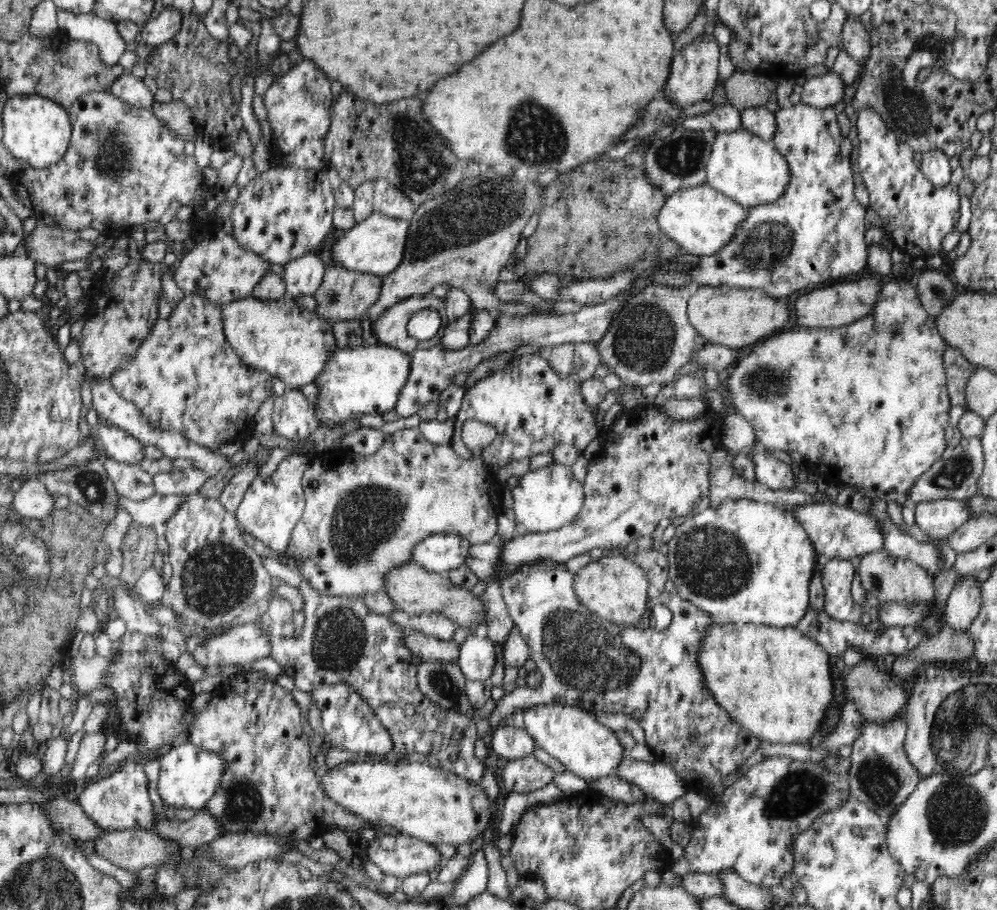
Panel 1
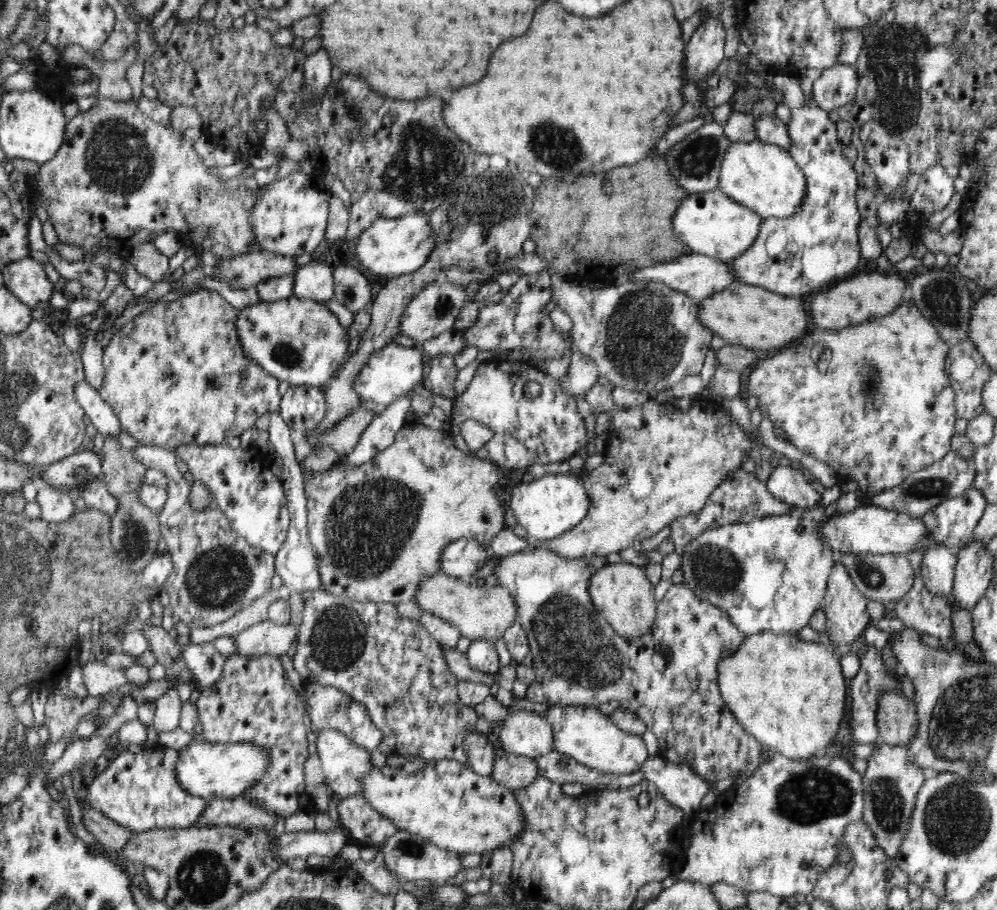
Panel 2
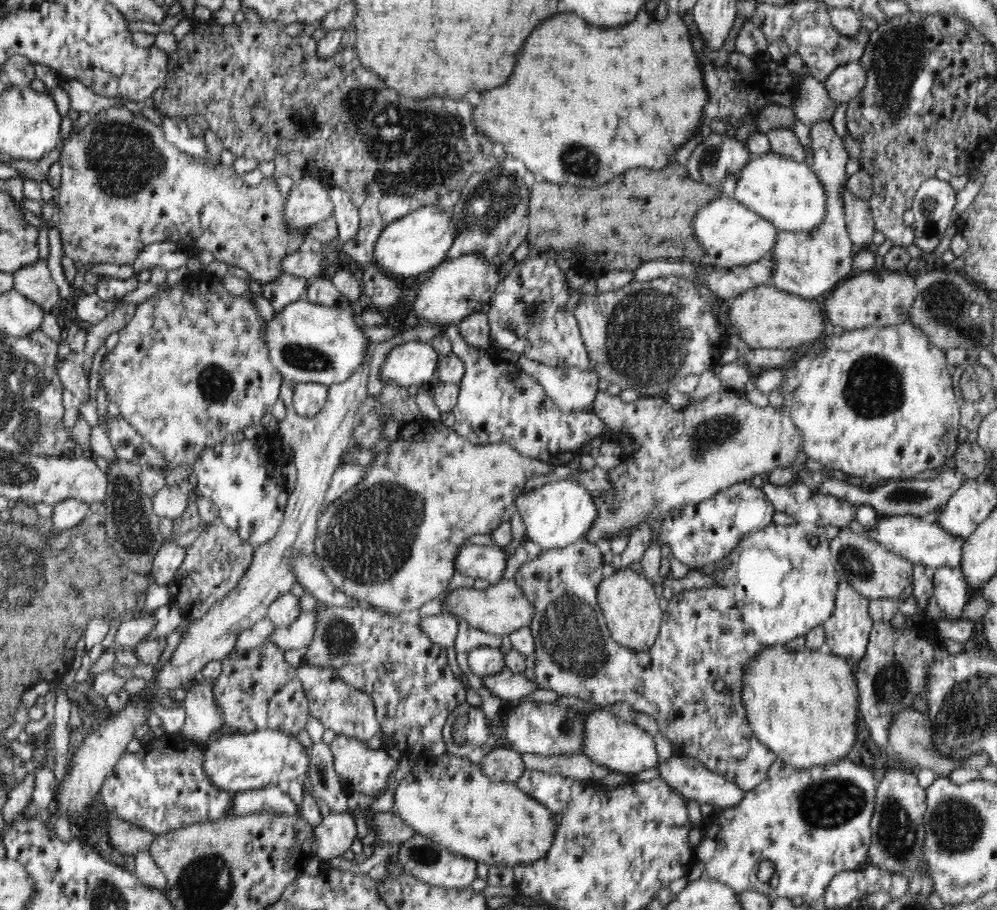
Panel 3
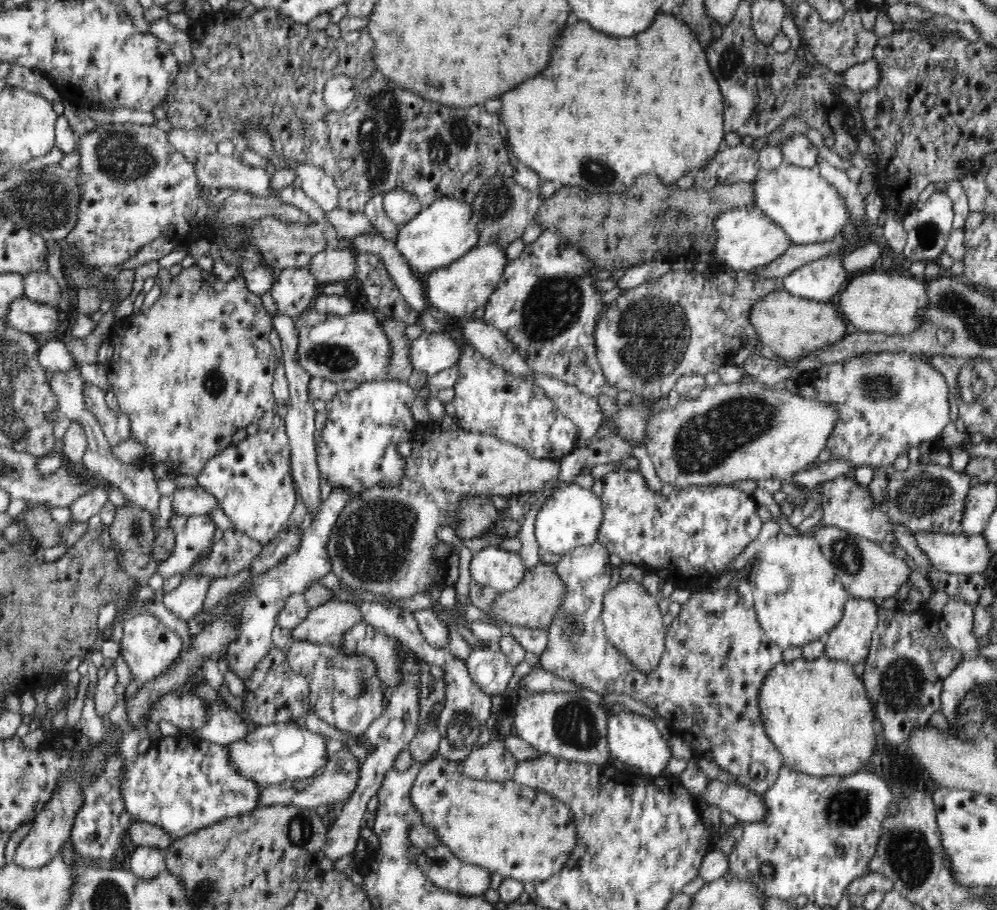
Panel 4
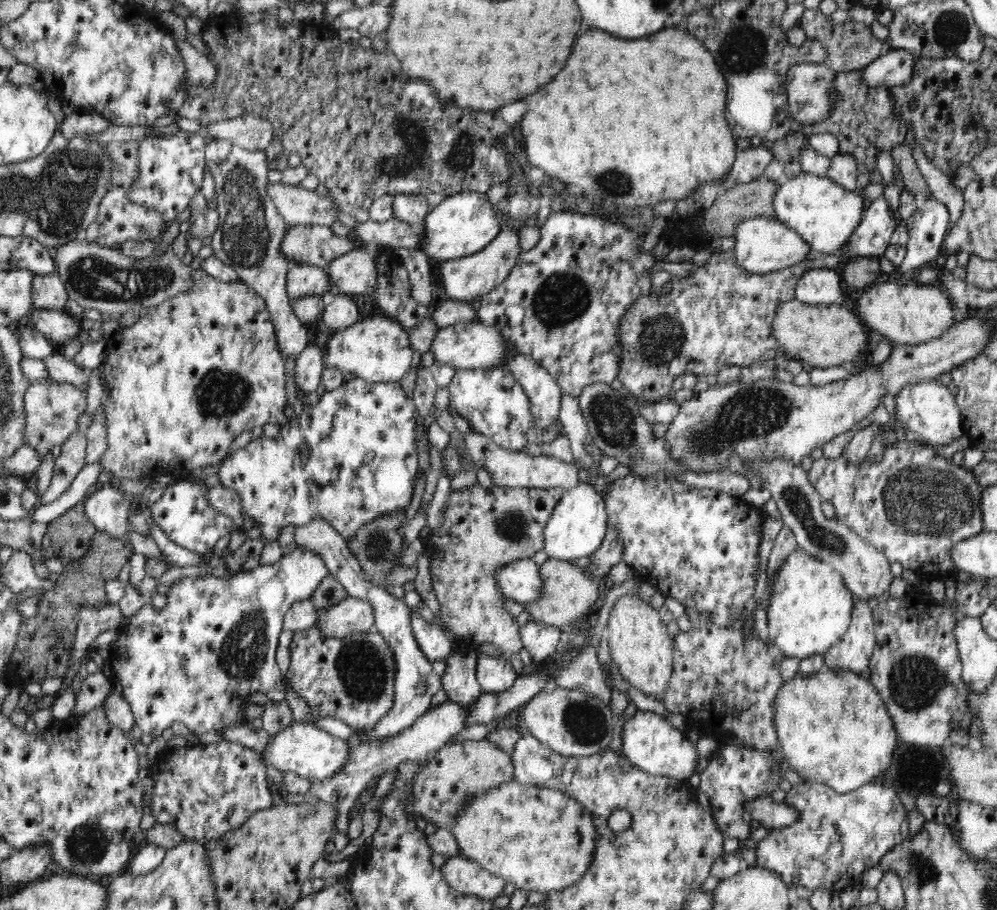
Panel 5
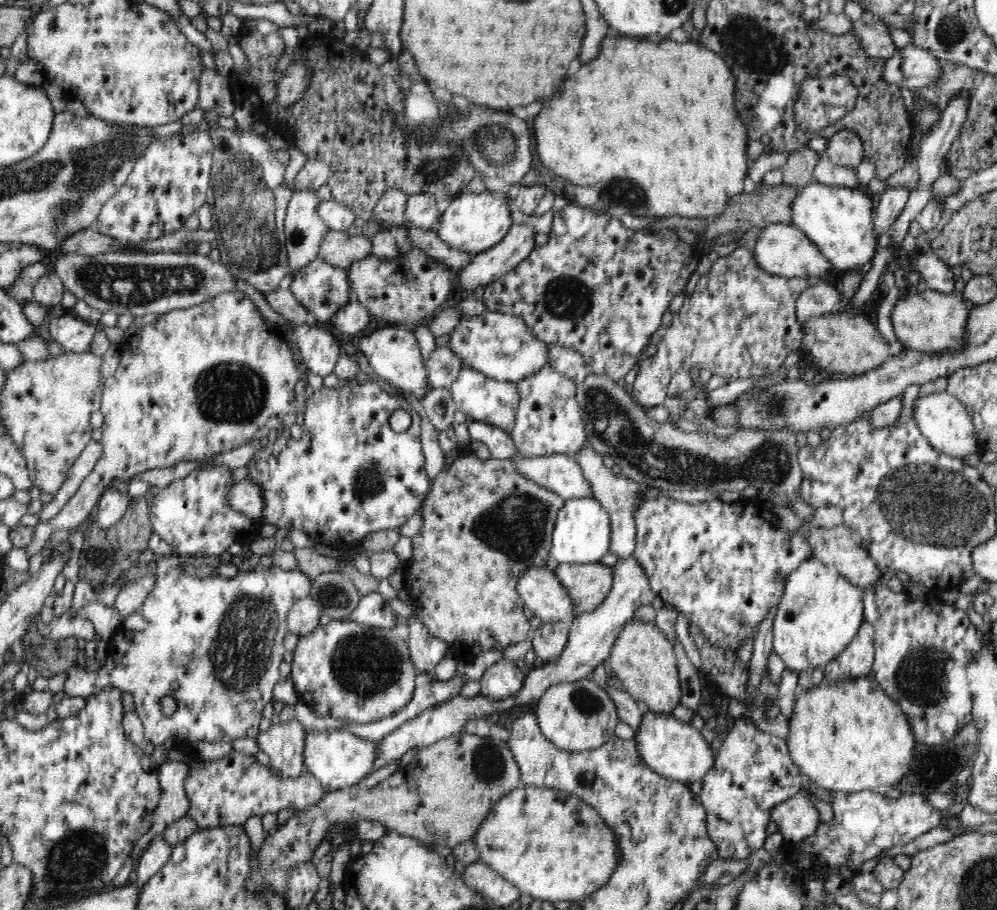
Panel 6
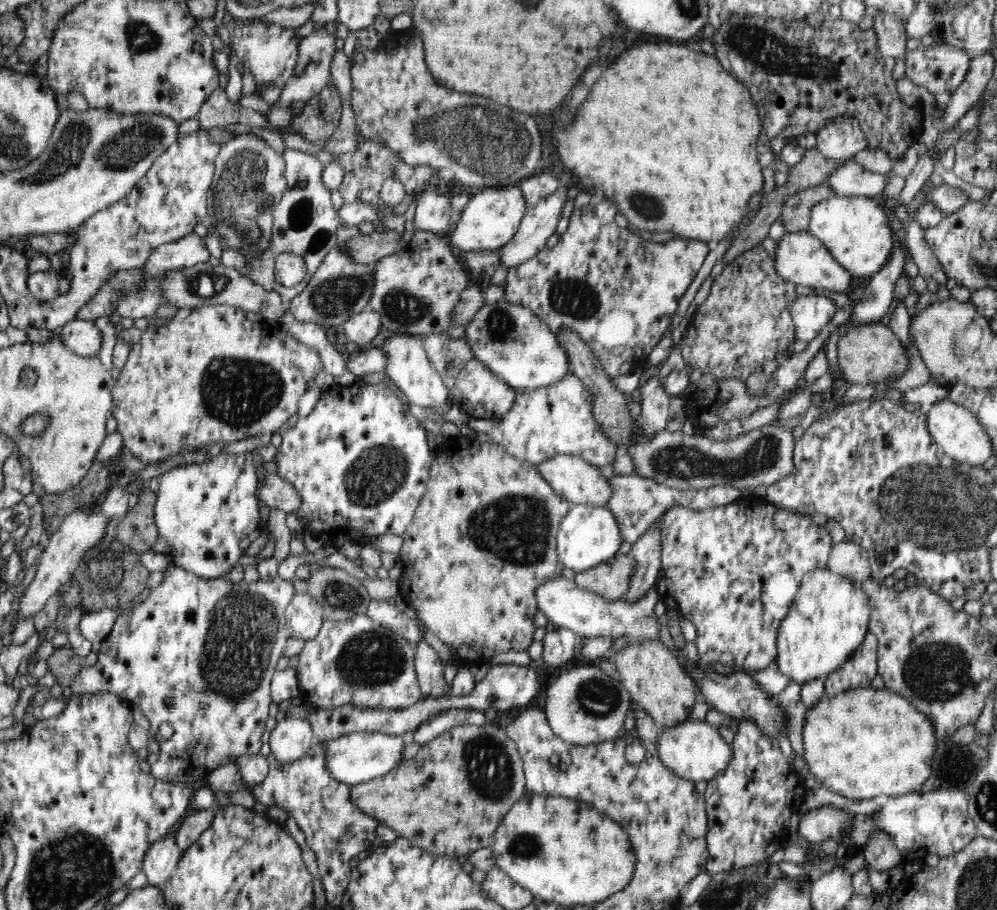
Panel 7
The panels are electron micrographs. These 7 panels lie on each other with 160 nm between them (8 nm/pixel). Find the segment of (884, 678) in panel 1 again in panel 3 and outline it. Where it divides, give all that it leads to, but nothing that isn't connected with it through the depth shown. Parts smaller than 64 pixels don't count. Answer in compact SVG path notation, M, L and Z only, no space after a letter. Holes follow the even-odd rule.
M913 707L894 714L888 733L890 749L905 762L917 764L919 769L930 768L938 776L946 778L958 766L956 761L946 759L934 750L930 719Z

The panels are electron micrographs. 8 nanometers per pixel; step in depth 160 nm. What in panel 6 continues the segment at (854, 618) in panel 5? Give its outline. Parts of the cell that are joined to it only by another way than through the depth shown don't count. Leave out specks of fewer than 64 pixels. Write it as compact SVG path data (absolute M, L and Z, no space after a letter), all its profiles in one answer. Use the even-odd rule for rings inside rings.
M862 622L858 634L821 672L827 681L846 678L868 677L875 660L875 630L871 624Z

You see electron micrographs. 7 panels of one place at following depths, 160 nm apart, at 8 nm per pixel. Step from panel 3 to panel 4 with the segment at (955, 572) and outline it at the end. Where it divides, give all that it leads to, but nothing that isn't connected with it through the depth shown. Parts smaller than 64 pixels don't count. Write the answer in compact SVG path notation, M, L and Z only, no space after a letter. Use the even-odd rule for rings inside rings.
M950 596L940 615L939 627L952 648L967 658L976 656L980 644L972 633L974 607L966 604L961 597Z

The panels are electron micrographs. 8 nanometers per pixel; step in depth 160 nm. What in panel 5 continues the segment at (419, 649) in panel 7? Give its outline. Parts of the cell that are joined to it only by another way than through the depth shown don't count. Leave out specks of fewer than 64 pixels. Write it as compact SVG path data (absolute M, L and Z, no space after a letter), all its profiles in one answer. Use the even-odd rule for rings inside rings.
M410 608L410 622L420 650L430 663L446 660L455 652L452 638L436 622L422 619L418 611Z

